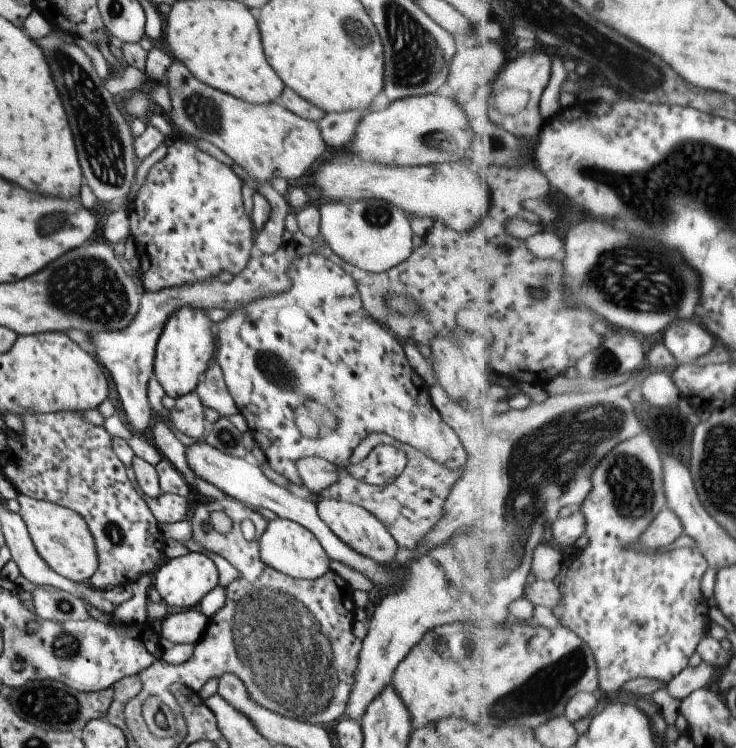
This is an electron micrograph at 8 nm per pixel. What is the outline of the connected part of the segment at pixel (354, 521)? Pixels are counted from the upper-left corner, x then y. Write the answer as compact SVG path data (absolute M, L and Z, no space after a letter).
M319 498L316 502L318 514L328 524L328 528L344 541L353 551L362 556L367 556L381 565L391 565L398 553L398 544L388 532L388 528L365 508L346 501Z

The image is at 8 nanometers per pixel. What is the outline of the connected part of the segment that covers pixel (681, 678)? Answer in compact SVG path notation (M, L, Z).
M702 662L698 666L688 667L670 683L669 692L678 700L688 698L690 694L708 686L710 680L717 678L719 666L712 662Z

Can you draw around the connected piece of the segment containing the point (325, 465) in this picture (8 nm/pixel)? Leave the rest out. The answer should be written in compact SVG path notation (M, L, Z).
M306 457L296 462L304 486L317 495L338 482L338 465L325 458Z

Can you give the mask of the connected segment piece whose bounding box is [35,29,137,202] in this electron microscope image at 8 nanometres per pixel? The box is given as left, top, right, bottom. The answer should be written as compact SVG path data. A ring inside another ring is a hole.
M52 29L48 36L36 39L35 42L48 58L60 100L64 100L64 108L68 108L70 128L72 136L76 136L76 152L84 172L84 182L100 202L123 201L136 178L137 170L131 121L116 105L114 95L104 87L105 82L98 77L90 56L76 43L64 42L62 34L56 32L56 29Z

